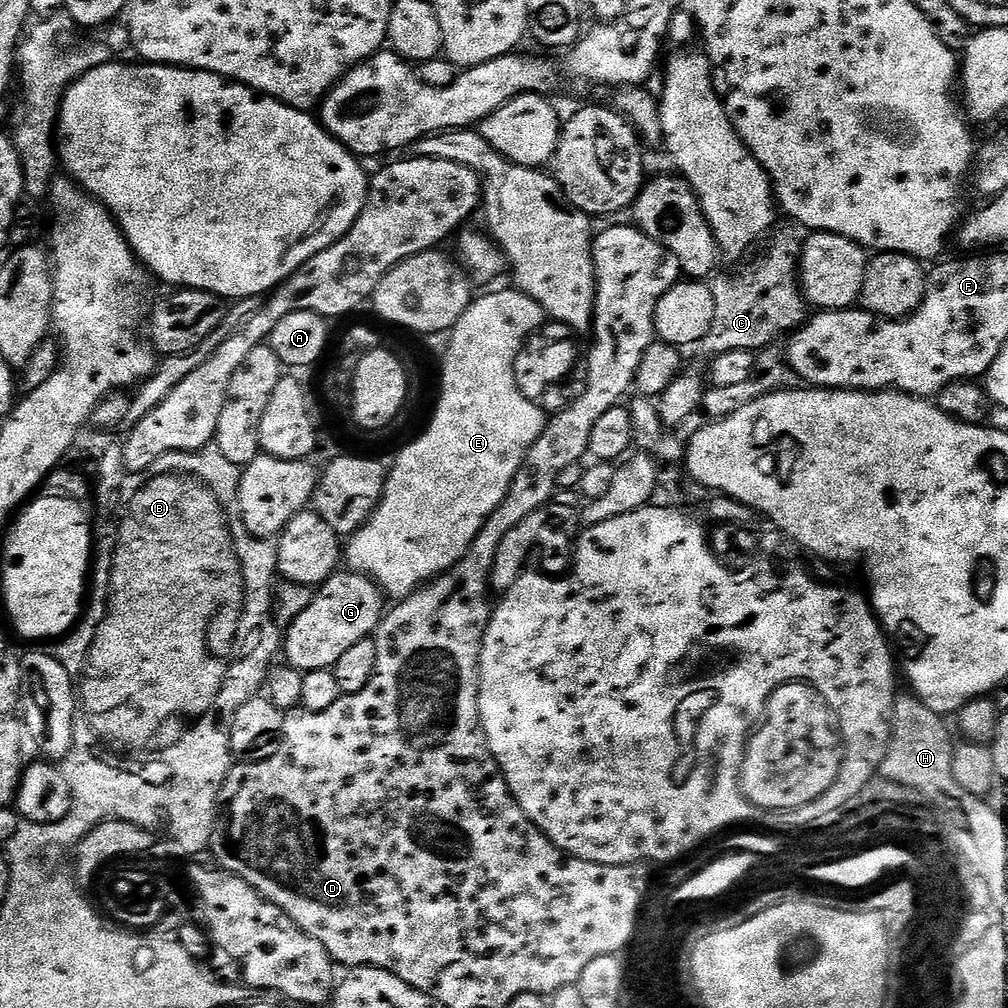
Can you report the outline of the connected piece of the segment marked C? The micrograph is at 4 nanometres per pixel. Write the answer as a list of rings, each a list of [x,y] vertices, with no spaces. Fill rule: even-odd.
[[[776,240],[761,256],[753,255],[743,265],[745,268],[741,272],[736,272],[733,276],[717,275],[711,281],[710,287],[714,294],[714,326],[698,345],[698,351],[702,355],[715,358],[734,350],[757,353],[766,345],[777,343],[781,339],[779,336],[787,337],[808,323],[810,305],[804,298],[804,289],[800,286],[800,250],[801,245],[792,240]]]

